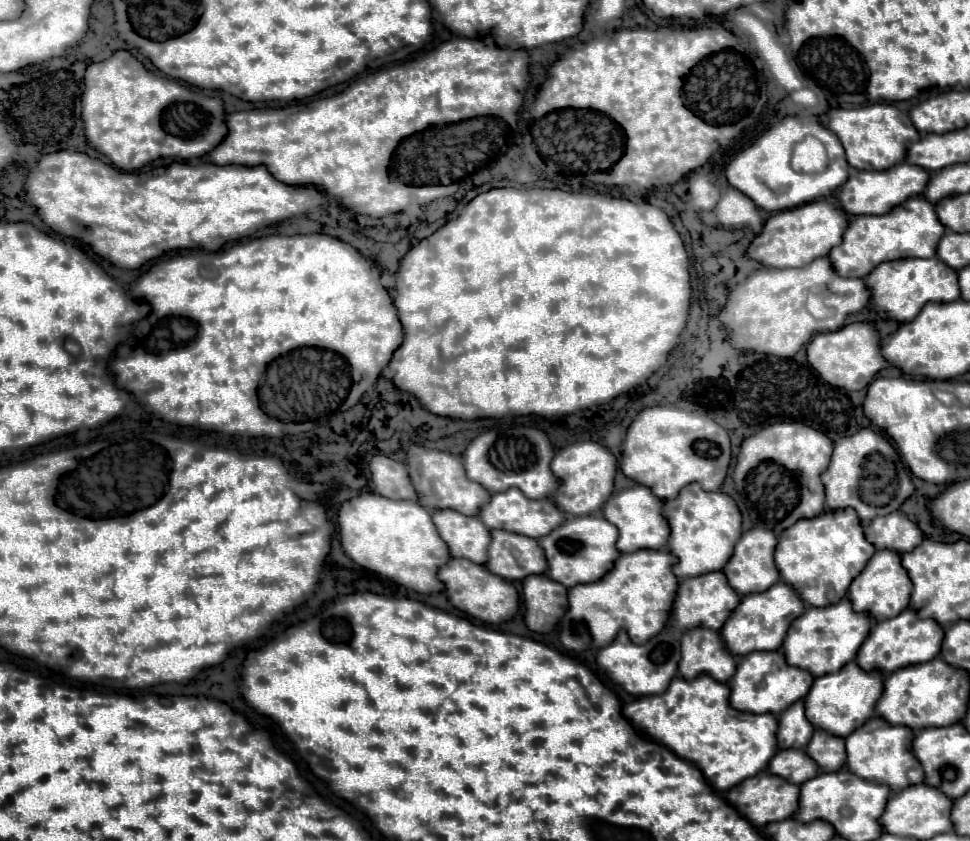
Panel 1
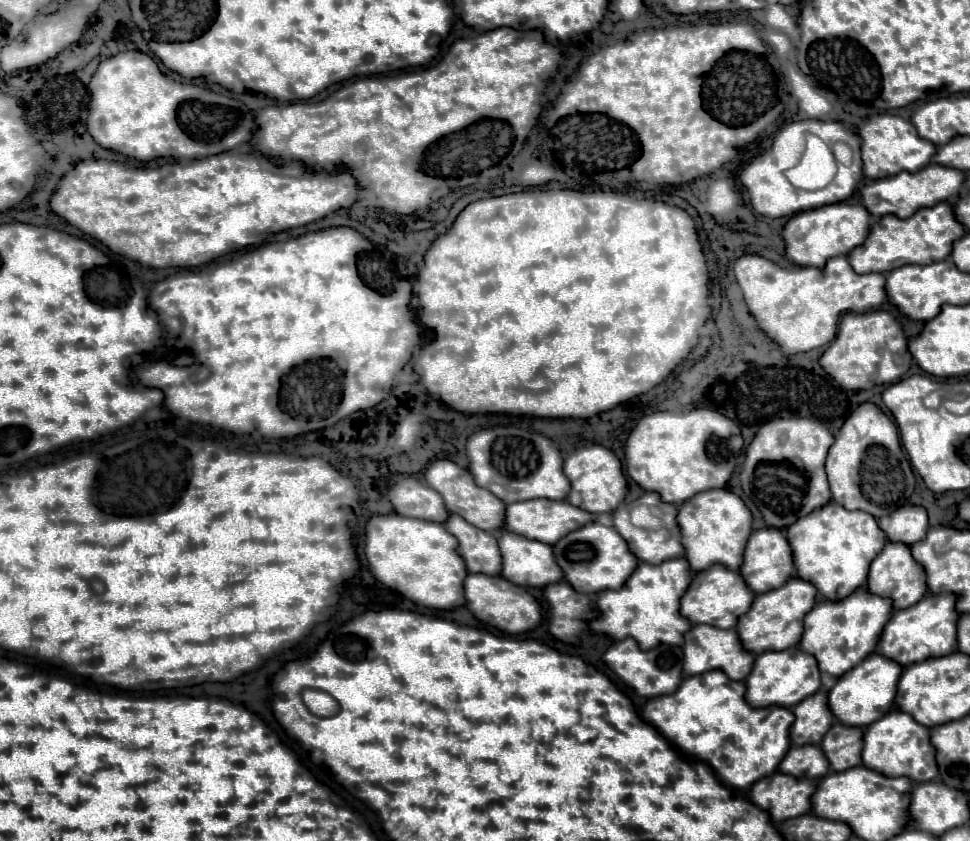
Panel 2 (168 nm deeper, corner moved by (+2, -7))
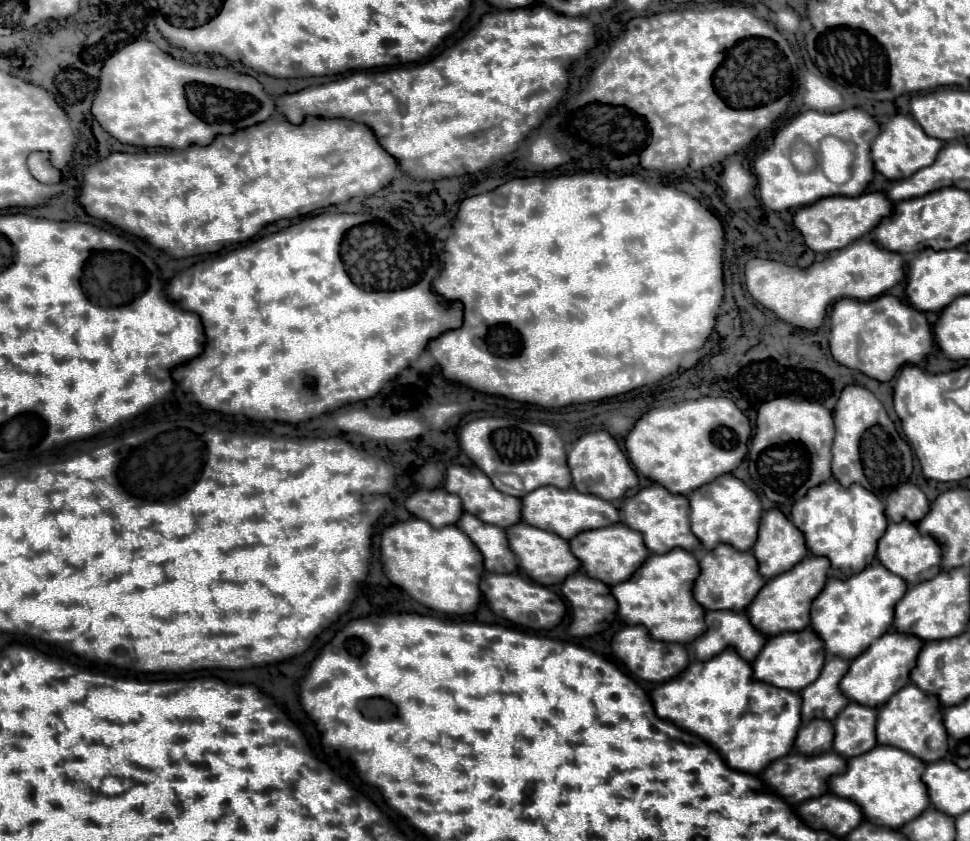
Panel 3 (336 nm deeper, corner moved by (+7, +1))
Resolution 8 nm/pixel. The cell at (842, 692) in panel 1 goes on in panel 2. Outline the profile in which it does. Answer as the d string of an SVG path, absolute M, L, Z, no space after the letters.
M872 652L858 666L846 672L834 688L830 688L830 710L846 726L868 726L890 712L894 706L896 684L900 680L902 666L896 660L888 660L878 652Z

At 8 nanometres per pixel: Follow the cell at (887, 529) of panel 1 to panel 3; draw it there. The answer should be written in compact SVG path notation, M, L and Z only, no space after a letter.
M903 484L885 500L885 516L891 522L919 522L929 512L927 496L913 484Z

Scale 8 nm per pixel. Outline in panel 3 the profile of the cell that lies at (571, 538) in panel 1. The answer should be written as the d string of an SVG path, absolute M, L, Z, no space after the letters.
M621 522L605 526L605 528L583 530L569 540L569 548L571 548L573 556L581 562L581 570L585 574L607 586L615 586L623 580L627 580L643 564L643 560L649 554L649 550L643 544L643 536L639 532L627 528Z

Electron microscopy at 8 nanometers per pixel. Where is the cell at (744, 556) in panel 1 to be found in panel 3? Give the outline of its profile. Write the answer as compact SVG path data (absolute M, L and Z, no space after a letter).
M779 510L763 514L751 552L759 564L759 574L765 578L787 572L807 556L803 534Z

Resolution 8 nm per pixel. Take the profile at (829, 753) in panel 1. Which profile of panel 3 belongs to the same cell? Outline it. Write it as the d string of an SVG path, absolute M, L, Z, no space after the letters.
M849 702L833 720L833 750L843 758L853 758L875 748L875 720L875 708Z

